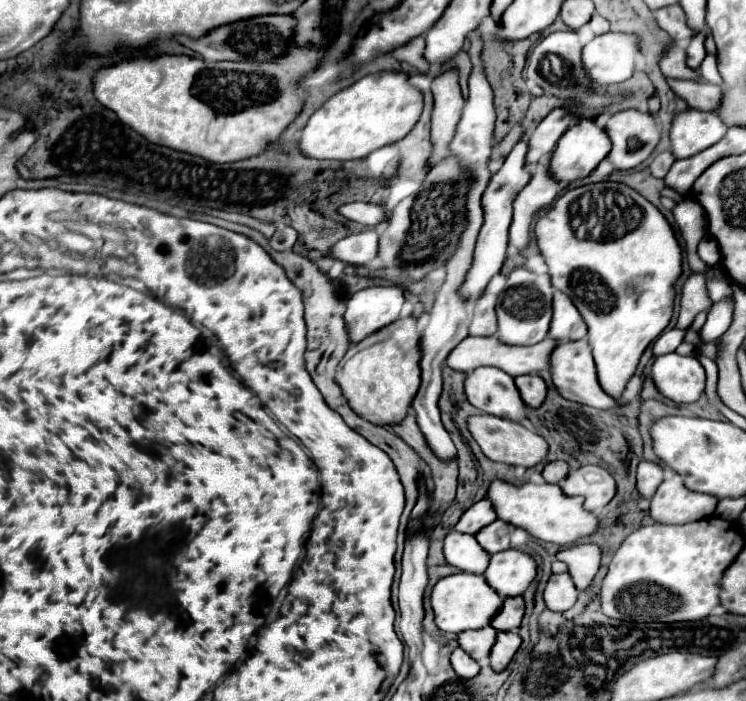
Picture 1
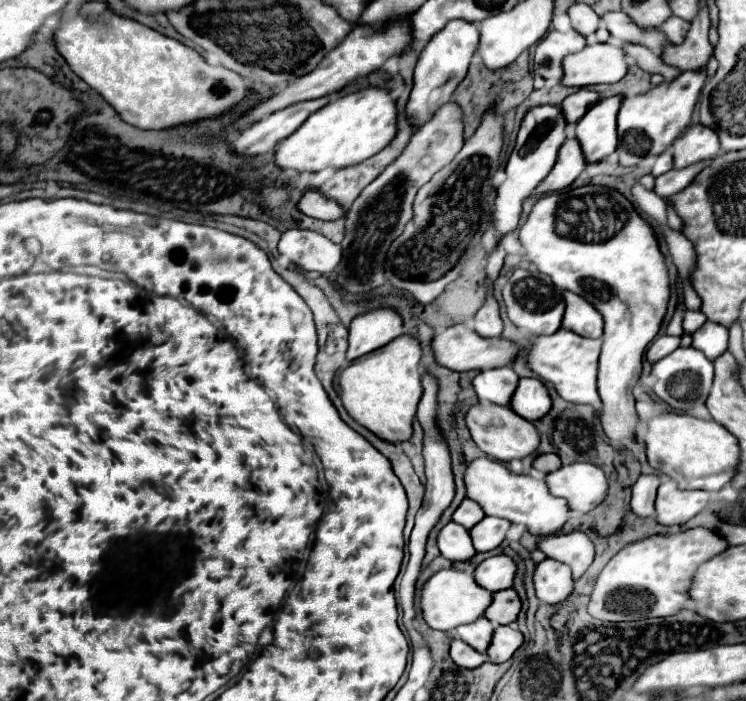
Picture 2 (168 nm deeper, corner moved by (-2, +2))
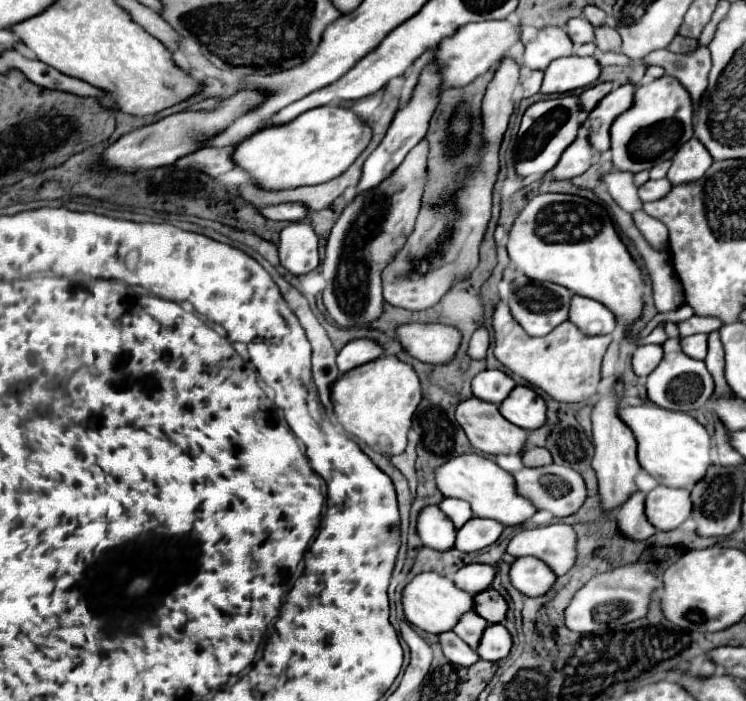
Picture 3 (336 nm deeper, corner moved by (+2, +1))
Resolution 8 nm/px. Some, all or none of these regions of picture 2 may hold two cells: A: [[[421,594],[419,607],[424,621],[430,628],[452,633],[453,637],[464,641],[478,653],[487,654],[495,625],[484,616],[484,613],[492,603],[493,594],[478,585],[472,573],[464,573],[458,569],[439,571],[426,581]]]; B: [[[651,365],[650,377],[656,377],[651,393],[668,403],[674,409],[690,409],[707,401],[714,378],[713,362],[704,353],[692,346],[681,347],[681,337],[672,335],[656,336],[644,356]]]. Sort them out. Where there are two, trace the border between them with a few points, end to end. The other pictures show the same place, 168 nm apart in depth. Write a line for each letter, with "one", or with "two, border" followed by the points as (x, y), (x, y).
A: two, border (483, 616), (479, 616), (472, 622), (460, 624), (451, 632)
B: two, border (680, 346), (677, 346), (652, 364)

